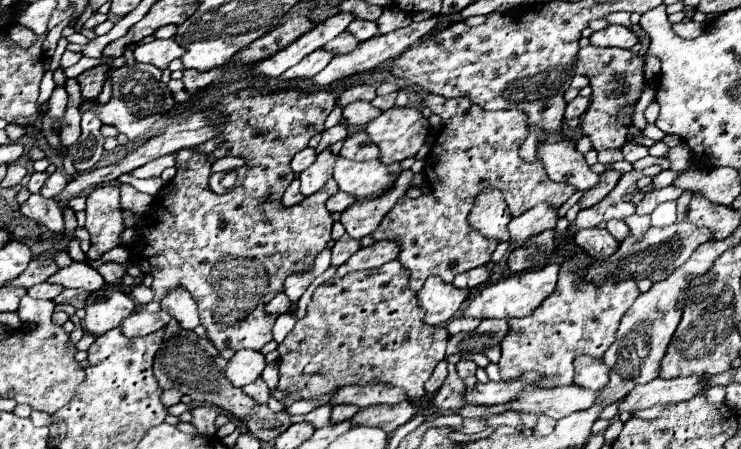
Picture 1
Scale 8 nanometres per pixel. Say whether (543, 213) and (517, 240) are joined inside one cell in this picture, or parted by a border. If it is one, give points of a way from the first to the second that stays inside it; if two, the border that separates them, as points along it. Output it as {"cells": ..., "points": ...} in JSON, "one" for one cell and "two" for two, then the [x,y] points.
{"cells":"one","points":[[526,223]]}

